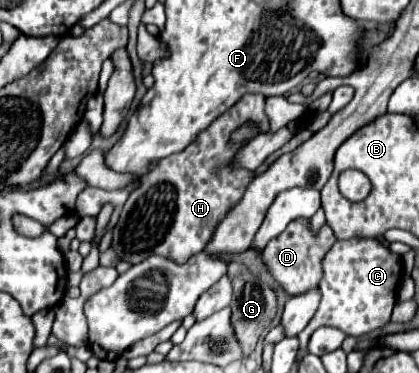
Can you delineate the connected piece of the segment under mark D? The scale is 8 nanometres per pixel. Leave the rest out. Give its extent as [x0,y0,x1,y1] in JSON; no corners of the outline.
[263,218,335,296]

